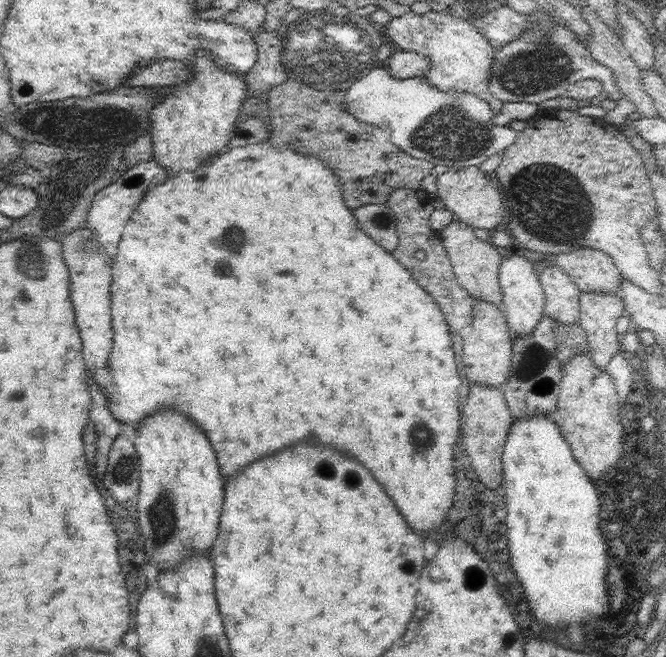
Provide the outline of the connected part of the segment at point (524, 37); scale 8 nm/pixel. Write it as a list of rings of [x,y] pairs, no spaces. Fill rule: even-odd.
[[[536,11],[534,15],[527,15],[527,17],[532,27],[526,31],[522,30],[520,38],[508,43],[502,49],[495,50],[493,68],[490,70],[490,83],[488,83],[488,90],[492,96],[498,97],[502,102],[535,102],[538,104],[550,98],[567,95],[569,88],[578,81],[595,79],[604,86],[603,91],[608,94],[608,99],[618,101],[623,98],[622,92],[612,77],[612,70],[594,60],[590,50],[580,44],[572,30],[558,25],[546,11]]]

